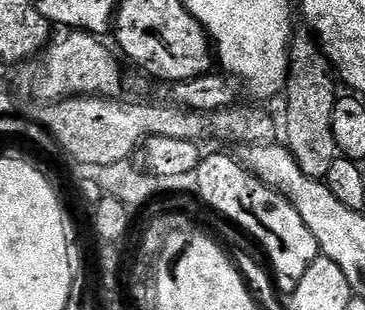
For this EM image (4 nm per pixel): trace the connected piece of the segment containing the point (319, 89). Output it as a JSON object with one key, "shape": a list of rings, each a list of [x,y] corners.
{"shape":[[[295,35],[290,41],[290,69],[286,79],[286,137],[284,143],[290,149],[296,166],[308,174],[308,178],[325,180],[332,162],[340,159],[336,146],[336,134],[332,134],[332,110],[336,99],[336,76],[327,59],[316,47],[313,35]]]}

